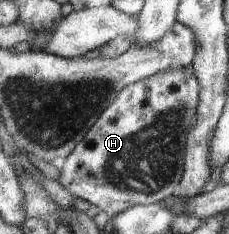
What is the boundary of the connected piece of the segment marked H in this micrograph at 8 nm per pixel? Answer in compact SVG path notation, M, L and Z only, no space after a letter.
M192 66L172 68L129 85L65 159L59 184L73 198L98 206L110 217L137 205L150 205L172 198L183 180L184 154L188 147L188 134L195 126L199 95L199 80L193 74Z

